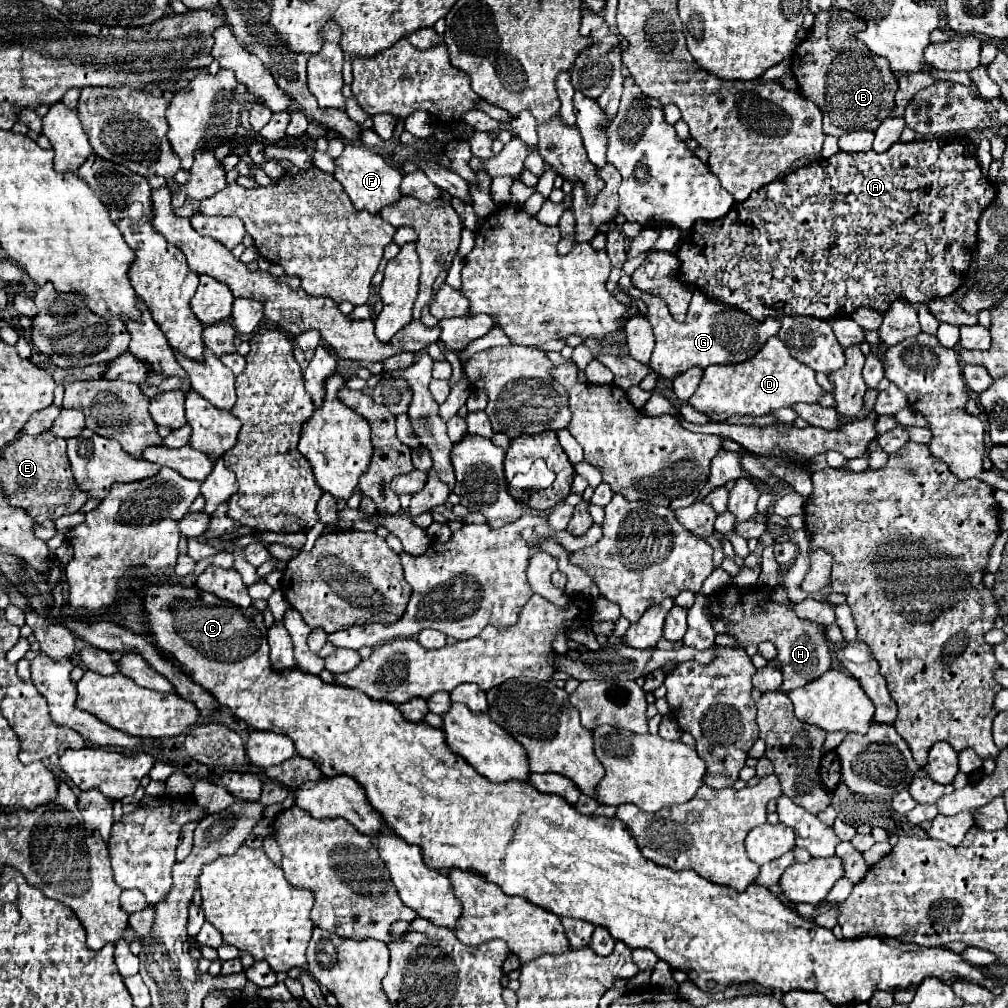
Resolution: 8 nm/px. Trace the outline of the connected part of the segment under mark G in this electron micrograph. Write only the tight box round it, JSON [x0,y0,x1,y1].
[625,288,779,378]

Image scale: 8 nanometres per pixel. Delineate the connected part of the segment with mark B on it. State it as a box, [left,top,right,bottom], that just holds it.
[791,8,897,138]

